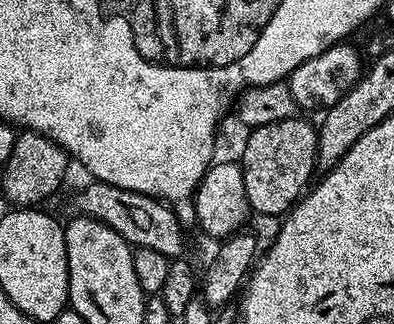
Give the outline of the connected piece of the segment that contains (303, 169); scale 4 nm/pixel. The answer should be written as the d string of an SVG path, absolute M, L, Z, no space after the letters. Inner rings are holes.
M298 115L279 123L267 123L248 134L250 137L245 141L239 164L243 171L243 187L247 187L247 203L254 214L280 218L310 188L317 169L318 126L304 121L303 117Z

